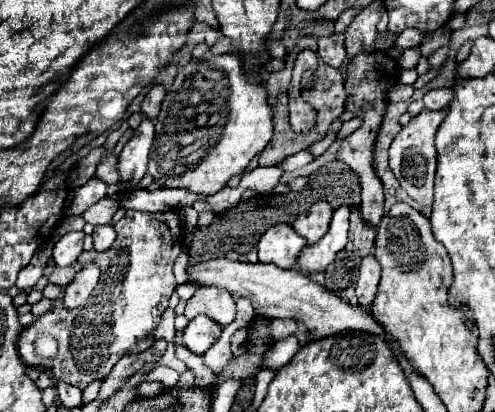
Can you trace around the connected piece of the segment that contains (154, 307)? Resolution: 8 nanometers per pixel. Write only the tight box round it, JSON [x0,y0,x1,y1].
[19,209,183,389]

